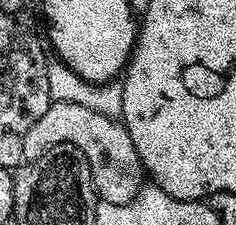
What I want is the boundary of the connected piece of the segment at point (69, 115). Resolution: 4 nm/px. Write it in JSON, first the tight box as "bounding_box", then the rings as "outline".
{"bounding_box":[23,101,145,205],"outline":[[[52,101],[49,111],[45,111],[45,115],[29,127],[29,135],[25,135],[23,160],[37,159],[58,145],[72,145],[81,151],[81,155],[85,155],[99,201],[118,205],[129,203],[145,184],[145,170],[137,155],[137,147],[133,147],[133,139],[122,120],[101,115],[101,111],[92,111],[89,107],[81,107],[81,103]]]}

